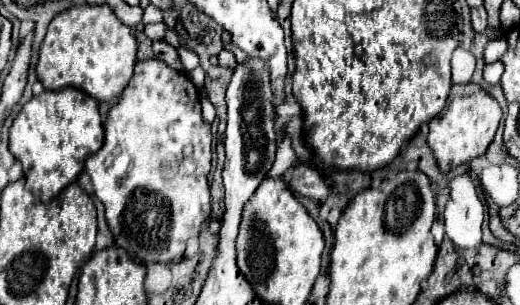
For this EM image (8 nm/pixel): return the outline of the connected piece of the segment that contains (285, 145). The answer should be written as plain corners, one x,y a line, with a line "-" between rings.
284,137
284,139
280,139
280,143
278,143
276,161
274,161
274,165
272,165
272,169
270,169
268,175
270,175
270,177
280,177
280,175
284,175
288,169
292,169
294,163
296,163
296,153
294,153
294,149
292,149
292,139
290,139
290,137

